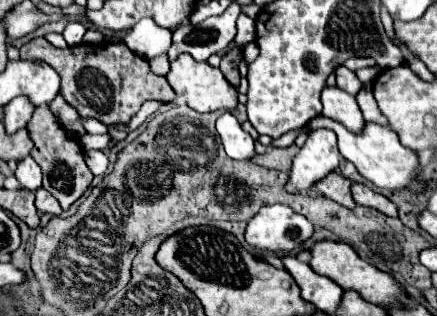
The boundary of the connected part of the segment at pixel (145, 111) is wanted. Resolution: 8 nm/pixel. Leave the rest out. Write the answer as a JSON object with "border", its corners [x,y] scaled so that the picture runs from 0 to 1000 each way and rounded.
{"border":[[[334,320],[316,351],[316,358],[297,380],[297,386],[288,396],[270,392],[261,396],[261,402],[270,411],[284,418],[300,418],[325,396],[346,361],[357,354],[368,335],[373,332],[371,323],[362,320]]]}

